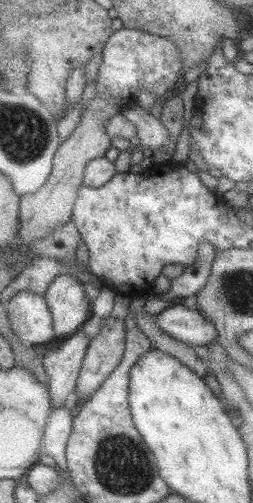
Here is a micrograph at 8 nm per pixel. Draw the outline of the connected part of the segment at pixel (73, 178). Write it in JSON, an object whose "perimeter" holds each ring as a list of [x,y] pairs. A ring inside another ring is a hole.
{"perimeter":[[[96,96],[90,104],[86,107],[86,112],[83,114],[80,124],[72,132],[71,136],[60,143],[57,148],[53,158],[53,167],[50,176],[46,179],[46,182],[33,194],[23,194],[19,197],[19,229],[17,230],[17,245],[22,247],[29,244],[33,240],[40,240],[45,236],[48,236],[51,232],[54,232],[55,228],[68,223],[72,220],[72,211],[74,208],[74,203],[79,191],[79,186],[83,184],[83,174],[85,166],[91,160],[98,157],[104,157],[106,151],[115,143],[110,139],[110,136],[106,134],[106,129],[104,129],[104,124],[108,118],[116,116],[116,113],[122,112],[124,109],[124,104],[121,98],[109,98],[109,100],[104,100],[99,96]]]}

